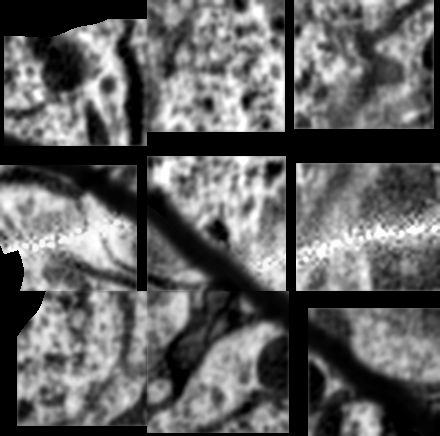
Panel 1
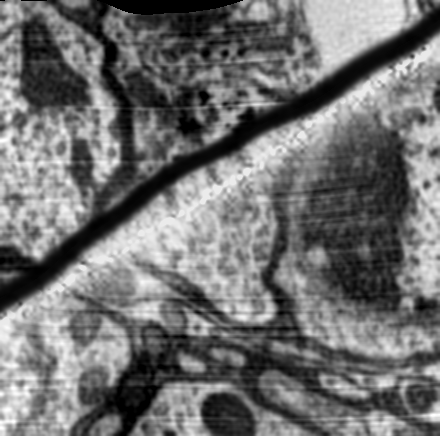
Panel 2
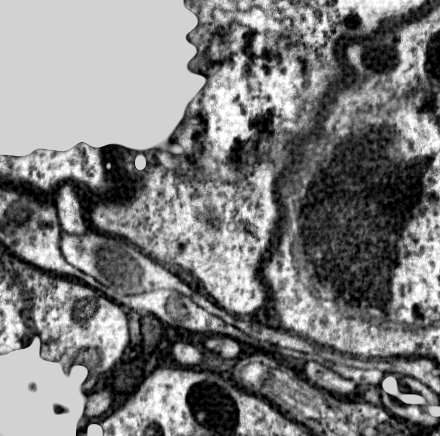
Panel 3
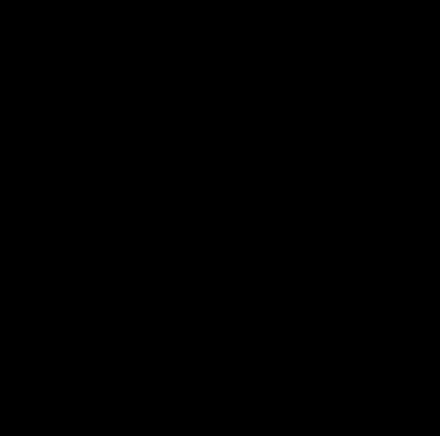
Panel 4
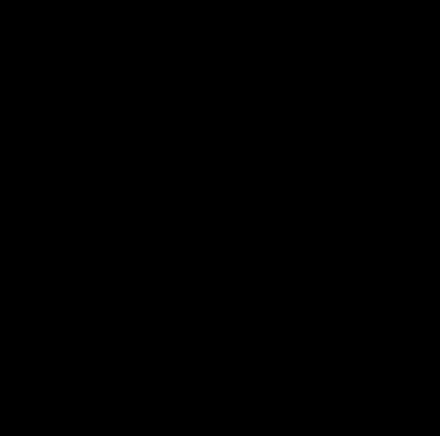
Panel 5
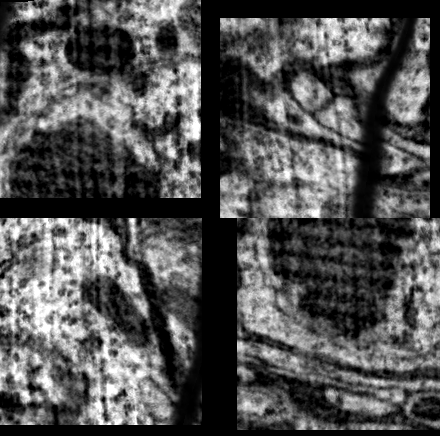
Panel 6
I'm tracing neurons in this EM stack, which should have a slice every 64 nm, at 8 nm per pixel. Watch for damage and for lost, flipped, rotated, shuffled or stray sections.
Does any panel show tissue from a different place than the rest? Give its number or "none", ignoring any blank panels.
none

